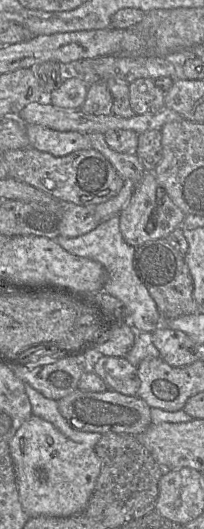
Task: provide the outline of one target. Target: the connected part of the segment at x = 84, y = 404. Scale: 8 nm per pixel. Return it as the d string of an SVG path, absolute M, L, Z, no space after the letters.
M76 389L58 402L59 411L67 422L81 432L140 435L151 425L151 408L138 396L124 395L112 390L86 392Z

